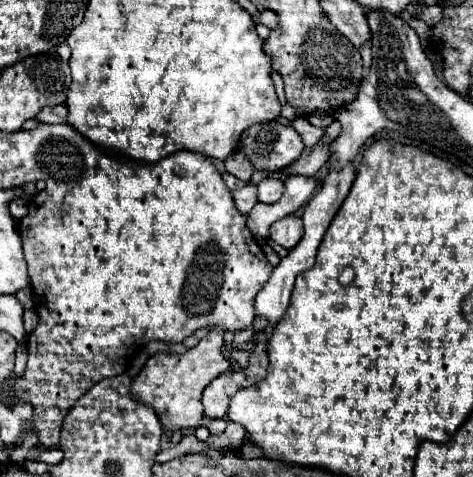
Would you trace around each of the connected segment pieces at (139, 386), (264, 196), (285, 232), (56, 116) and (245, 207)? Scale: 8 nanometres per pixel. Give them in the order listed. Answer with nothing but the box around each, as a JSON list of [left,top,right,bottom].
[[130,329,228,431],[258,179,284,203],[270,215,304,251],[36,105,68,125],[232,185,256,215]]

